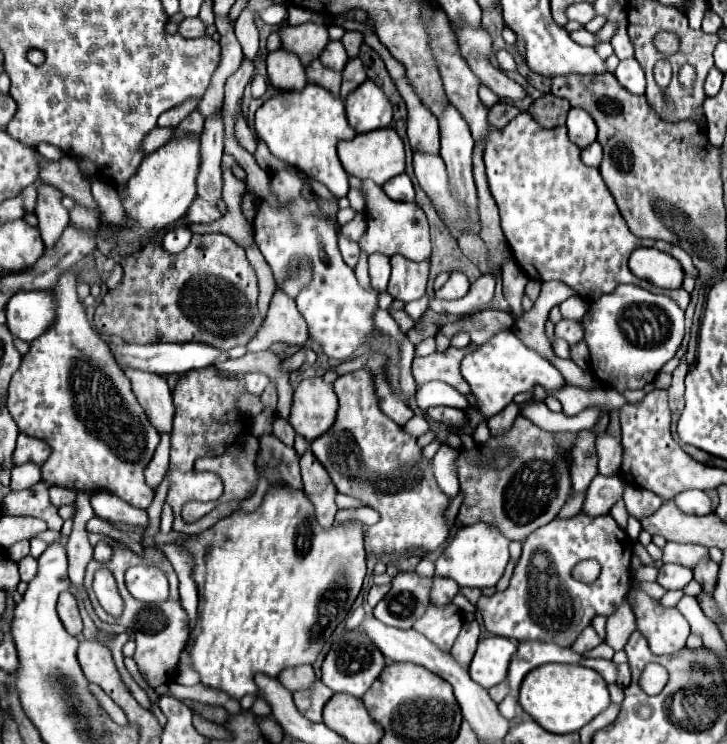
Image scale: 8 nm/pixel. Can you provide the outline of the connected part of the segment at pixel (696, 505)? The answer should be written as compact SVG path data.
M691 489L691 491L683 491L683 493L675 495L673 503L683 513L691 513L691 515L707 515L707 513L711 513L711 499L707 497L705 491L699 491L699 489Z

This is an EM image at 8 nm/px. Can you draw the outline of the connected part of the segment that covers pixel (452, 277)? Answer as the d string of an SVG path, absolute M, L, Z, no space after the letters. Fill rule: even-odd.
M453 269L453 271L449 271L449 281L439 291L435 291L435 297L439 297L439 299L459 299L459 297L465 295L469 285L471 283L469 283L467 275L459 269Z

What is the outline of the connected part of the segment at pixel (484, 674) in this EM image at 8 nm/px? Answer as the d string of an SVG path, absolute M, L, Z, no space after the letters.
M487 637L479 641L475 657L469 665L469 675L475 683L485 689L491 689L505 681L511 655L517 651L517 645L507 637Z

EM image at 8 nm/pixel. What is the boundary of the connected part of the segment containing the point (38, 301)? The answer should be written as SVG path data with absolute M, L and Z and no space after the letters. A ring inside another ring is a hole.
M19 291L5 307L7 327L27 343L43 335L55 317L55 297L51 291Z

